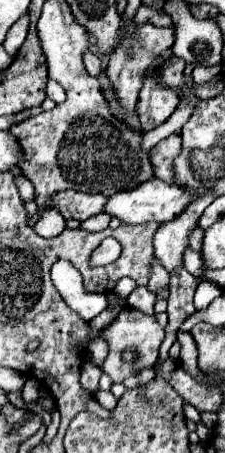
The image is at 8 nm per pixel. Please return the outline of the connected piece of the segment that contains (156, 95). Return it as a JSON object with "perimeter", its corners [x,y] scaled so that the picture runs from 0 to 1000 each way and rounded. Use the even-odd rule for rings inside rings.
{"perimeter":[[[640,172],[640,190],[613,216],[613,252],[631,287],[658,291],[711,278],[773,247],[782,230],[791,230],[791,208],[747,203],[747,194],[720,194],[693,181]]]}

